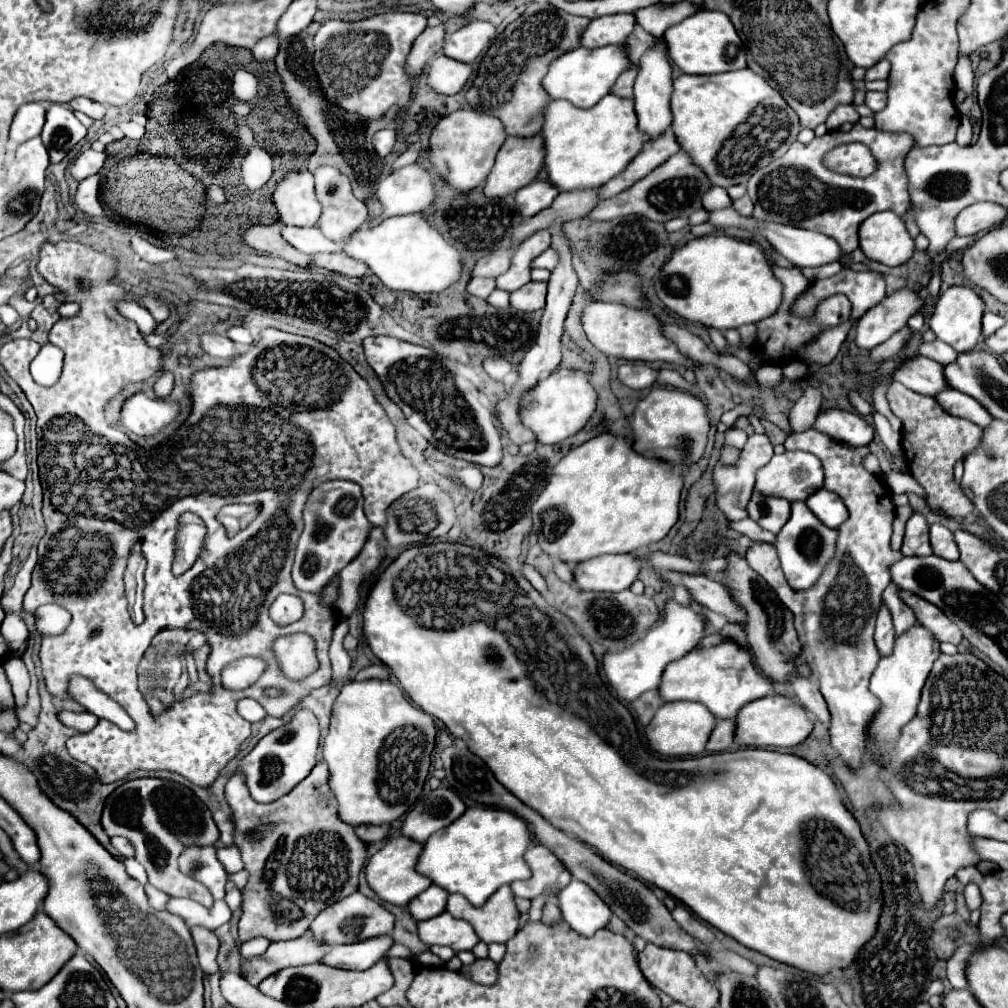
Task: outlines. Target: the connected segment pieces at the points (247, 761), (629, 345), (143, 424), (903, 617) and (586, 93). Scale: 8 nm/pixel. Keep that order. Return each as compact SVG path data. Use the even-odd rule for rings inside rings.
M300 709L296 711L294 719L286 723L280 729L274 729L266 737L260 739L260 743L246 755L238 767L246 775L246 783L250 789L250 795L258 803L272 803L280 799L282 795L290 793L304 777L310 775L312 767L316 765L316 751L318 751L318 739L320 739L320 727L318 719L312 711Z
M590 303L582 311L582 327L588 341L598 351L610 357L628 361L668 361L668 363L680 363L684 367L694 365L692 359L682 357L682 353L678 353L678 347L672 341L664 339L658 319L646 309L634 309L616 303Z
M136 393L122 407L122 425L140 437L154 437L170 425L178 413L180 407L174 401L148 399L144 393Z
M888 585L884 595L882 595L882 603L890 609L892 613L892 623L896 629L896 637L900 637L902 633L906 633L908 629L912 629L916 625L916 617L914 613L910 613L910 609L906 609L904 601L898 597L898 587Z
M606 45L600 49L574 49L562 57L558 57L558 61L554 61L554 65L550 65L548 75L544 77L544 89L550 93L552 99L566 99L570 103L574 103L576 107L588 109L592 105L596 105L604 95L610 93L614 81L626 71L630 69L632 61L626 53L626 45Z

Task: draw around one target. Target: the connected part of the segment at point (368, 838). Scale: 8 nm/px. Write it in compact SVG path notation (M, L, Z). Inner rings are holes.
M360 825L356 827L356 835L364 841L364 843L376 843L382 841L388 835L390 825L382 825L382 827L374 827L374 825Z

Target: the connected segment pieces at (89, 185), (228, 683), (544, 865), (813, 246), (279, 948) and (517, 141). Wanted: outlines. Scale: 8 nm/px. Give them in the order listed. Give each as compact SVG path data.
M98 175L88 177L78 185L74 201L76 201L76 205L82 213L86 213L90 217L102 215L102 205L100 205L100 199L98 199L98 191L100 191L100 177Z
M242 657L238 661L228 663L222 669L222 685L232 691L242 691L242 689L254 685L266 669L268 669L268 663L264 659Z
M534 845L526 851L526 863L532 869L530 881L514 881L510 887L516 897L534 899L538 895L556 897L570 881L572 875L564 863L544 845Z
M732 207L712 211L710 213L710 223L714 223L714 225L734 225L734 227L742 227L742 229L748 229L752 233L758 233L758 235L766 237L772 243L772 247L796 267L820 267L820 265L826 265L826 263L832 263L832 261L840 261L844 257L840 245L824 233L798 229L798 227L790 227L790 225L762 225L762 221L754 221L754 217L738 217L736 209L732 209Z
M302 935L290 941L270 943L268 951L262 957L254 957L254 961L242 959L242 975L250 985L258 985L272 973L278 973L286 967L320 963L330 945L318 941L314 935Z
M540 133L532 137L508 137L486 177L486 197L506 197L534 181L544 165L544 155L546 147Z

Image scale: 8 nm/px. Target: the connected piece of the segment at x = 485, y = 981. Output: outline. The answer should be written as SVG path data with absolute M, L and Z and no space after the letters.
M476 959L472 965L462 965L460 973L478 985L494 985L498 981L498 965L492 959Z

